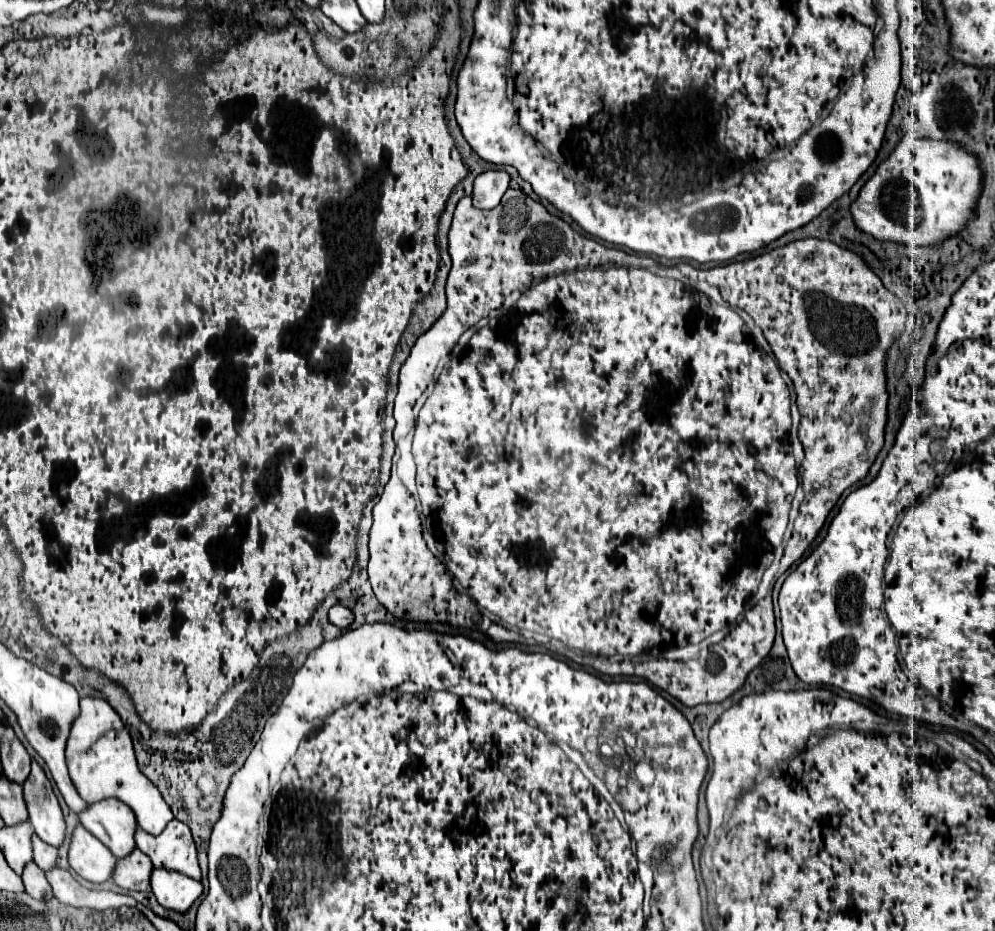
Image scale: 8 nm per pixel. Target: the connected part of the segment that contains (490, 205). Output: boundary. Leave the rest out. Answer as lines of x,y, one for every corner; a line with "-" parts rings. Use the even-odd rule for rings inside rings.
502,169
486,171
474,181
474,205
478,209
494,209
510,185
510,177

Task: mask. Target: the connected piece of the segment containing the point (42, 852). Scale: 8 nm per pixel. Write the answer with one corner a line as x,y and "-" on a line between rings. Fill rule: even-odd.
34,835
34,863
48,871
56,867
56,859
58,859
58,849
54,849
52,845
46,845
42,839
38,839
38,835

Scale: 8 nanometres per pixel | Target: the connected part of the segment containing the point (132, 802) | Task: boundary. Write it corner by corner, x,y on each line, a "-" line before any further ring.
98,697
80,699
80,717
74,721
70,731
66,761
68,761
70,777
84,801
96,803
114,797
126,803
130,809
134,809
138,817
138,825
150,835
162,833
166,825
174,819
170,807
162,799
156,785
140,773
134,757
130,733
124,727
120,715
110,707
108,701

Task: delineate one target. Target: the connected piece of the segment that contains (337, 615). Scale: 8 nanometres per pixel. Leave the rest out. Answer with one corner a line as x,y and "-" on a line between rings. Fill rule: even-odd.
334,605
330,611
328,611
328,621
340,629
346,629
352,621
354,621
354,615
348,607
342,607
342,605

